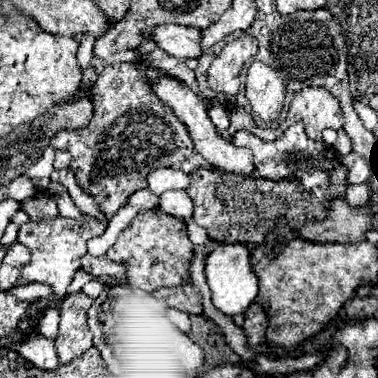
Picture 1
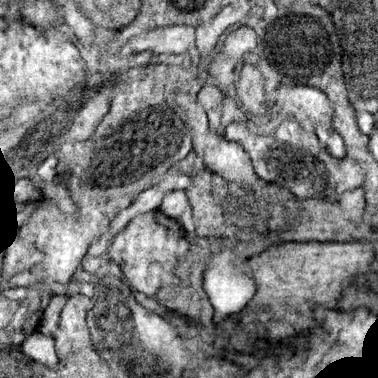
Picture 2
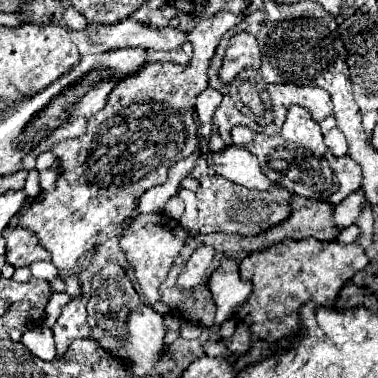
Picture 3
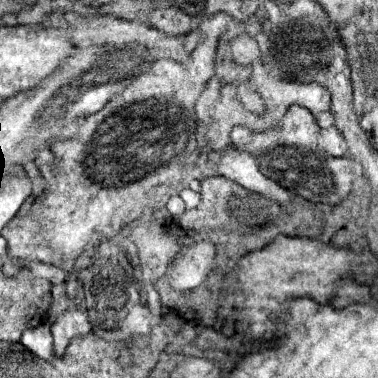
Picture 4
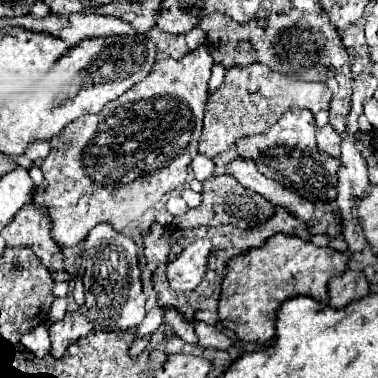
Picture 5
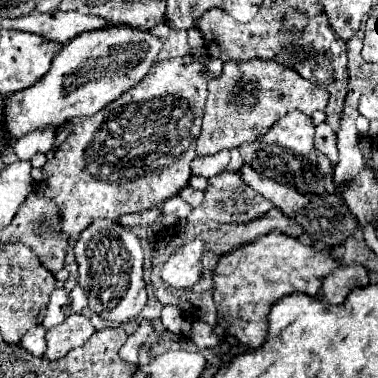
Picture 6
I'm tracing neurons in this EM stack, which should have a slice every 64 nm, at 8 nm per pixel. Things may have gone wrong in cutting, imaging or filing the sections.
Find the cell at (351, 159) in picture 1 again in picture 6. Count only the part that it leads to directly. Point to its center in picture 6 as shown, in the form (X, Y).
(286, 154)

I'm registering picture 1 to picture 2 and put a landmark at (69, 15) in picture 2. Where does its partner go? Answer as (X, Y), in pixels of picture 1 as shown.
(68, 10)

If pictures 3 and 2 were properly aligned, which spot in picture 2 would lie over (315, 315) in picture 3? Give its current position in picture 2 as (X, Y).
(315, 313)

